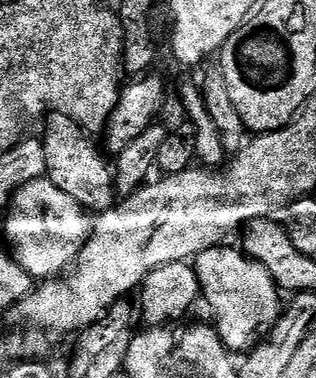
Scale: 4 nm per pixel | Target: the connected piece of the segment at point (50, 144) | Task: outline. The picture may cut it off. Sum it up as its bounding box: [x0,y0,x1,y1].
[42,113,117,213]

